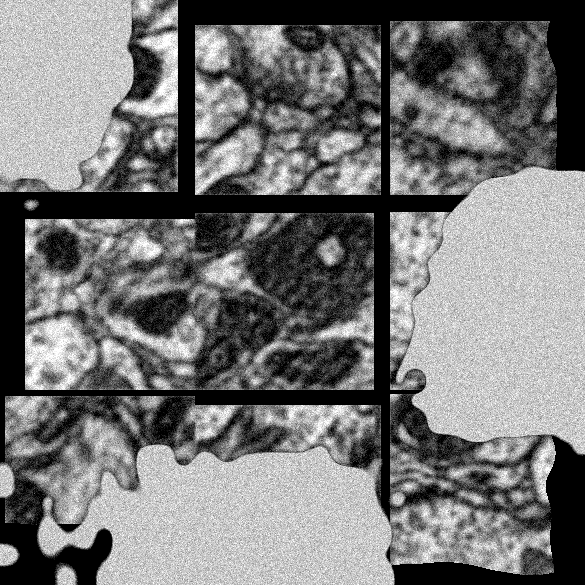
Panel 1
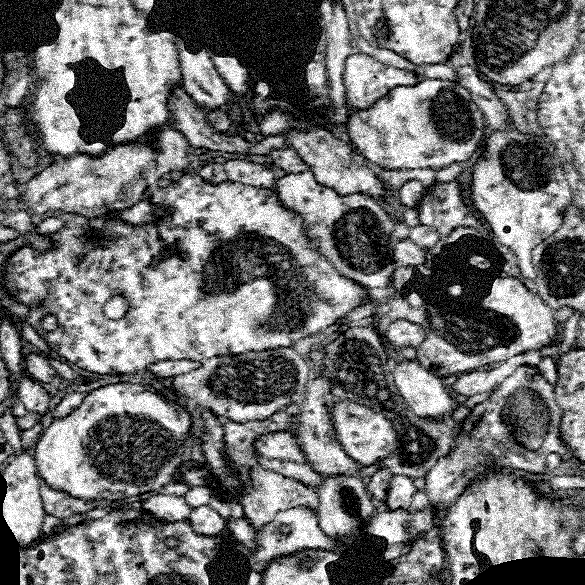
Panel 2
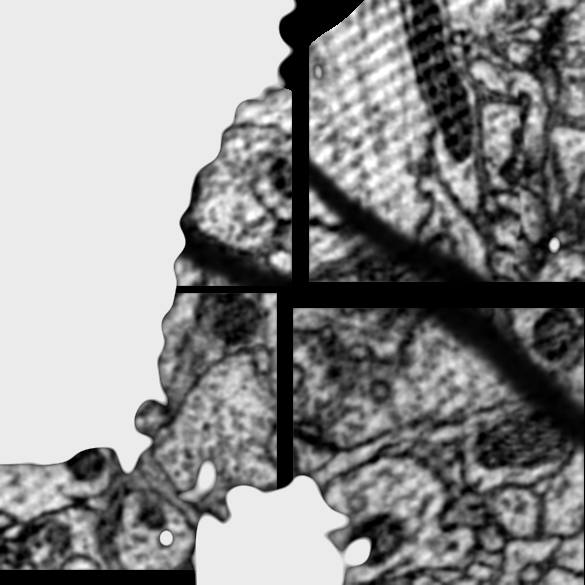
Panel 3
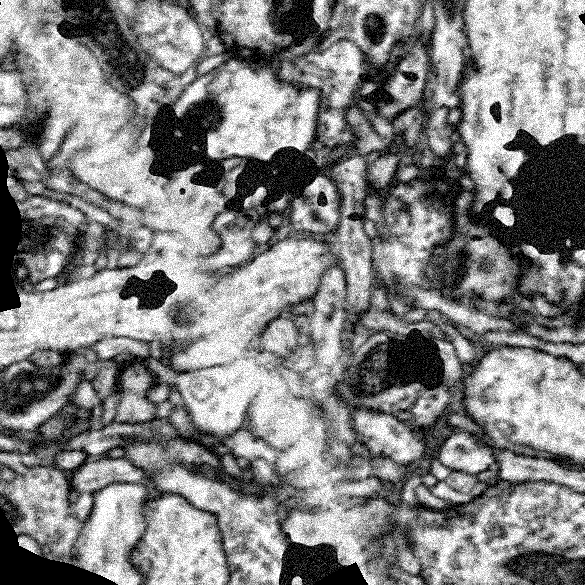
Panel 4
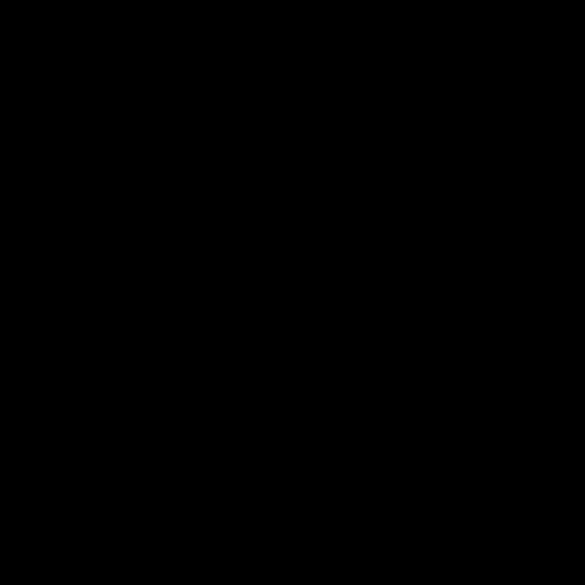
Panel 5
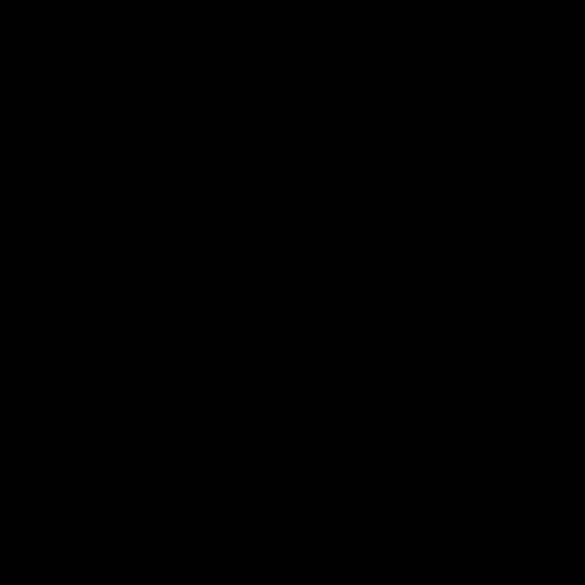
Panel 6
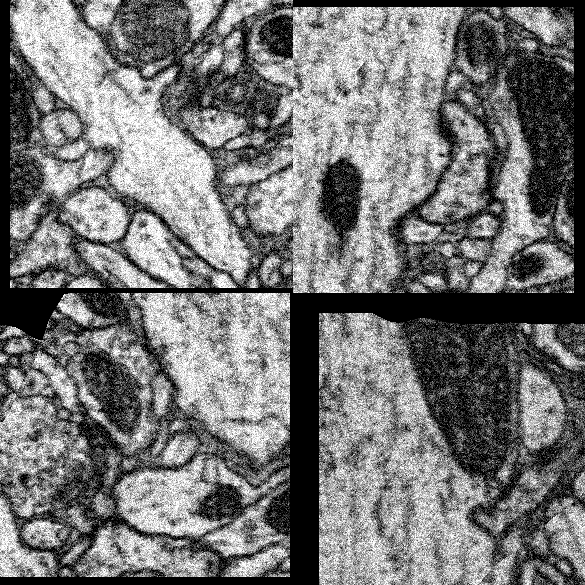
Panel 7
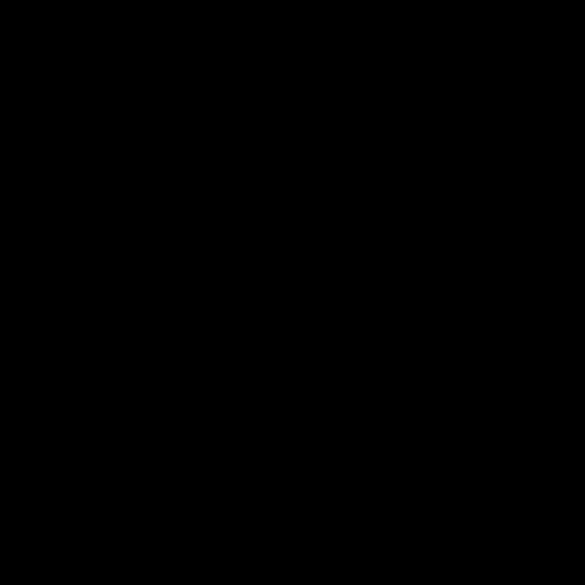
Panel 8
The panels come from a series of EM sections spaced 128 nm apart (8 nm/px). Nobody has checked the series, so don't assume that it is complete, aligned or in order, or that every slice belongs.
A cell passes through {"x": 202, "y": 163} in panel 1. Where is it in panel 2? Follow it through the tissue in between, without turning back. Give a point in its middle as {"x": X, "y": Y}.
{"x": 334, "y": 164}

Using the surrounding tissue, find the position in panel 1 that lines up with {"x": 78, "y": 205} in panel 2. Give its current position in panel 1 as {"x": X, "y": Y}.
{"x": 493, "y": 163}

